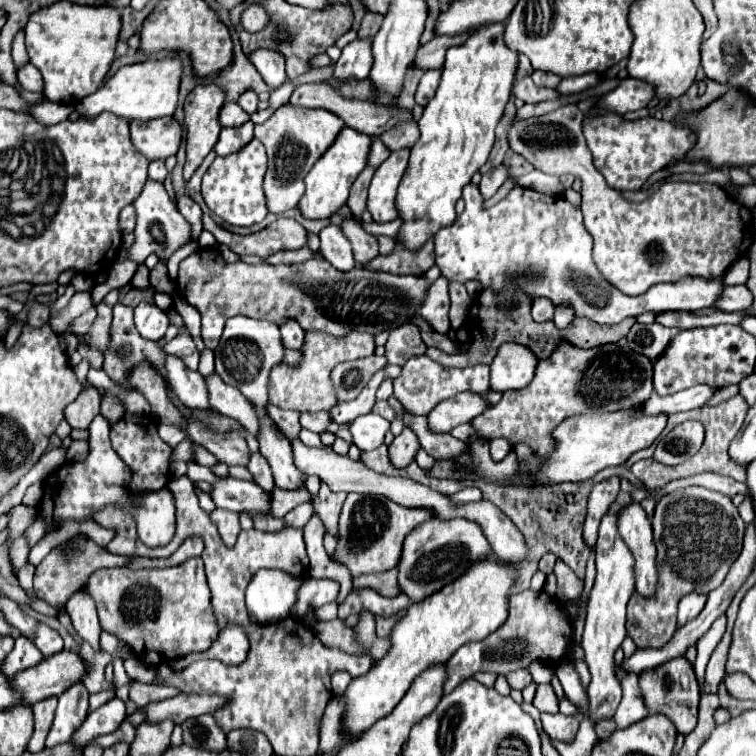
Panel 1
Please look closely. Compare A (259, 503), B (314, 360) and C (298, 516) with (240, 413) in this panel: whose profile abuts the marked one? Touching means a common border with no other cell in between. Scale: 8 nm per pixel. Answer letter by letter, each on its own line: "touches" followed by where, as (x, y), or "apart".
A: apart
B: apart
C: apart

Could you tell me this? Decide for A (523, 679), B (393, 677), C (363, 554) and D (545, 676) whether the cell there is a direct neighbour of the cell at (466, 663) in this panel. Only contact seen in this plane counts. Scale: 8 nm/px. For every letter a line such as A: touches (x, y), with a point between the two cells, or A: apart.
A: touches (516, 669)
B: touches (487, 635)
C: apart
D: touches (538, 660)

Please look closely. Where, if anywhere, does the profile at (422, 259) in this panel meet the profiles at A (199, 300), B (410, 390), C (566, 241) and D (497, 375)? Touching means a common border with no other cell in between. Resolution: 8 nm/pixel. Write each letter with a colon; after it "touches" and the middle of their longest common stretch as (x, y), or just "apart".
A: touches (392, 273)
B: apart
C: touches (434, 251)
D: apart

